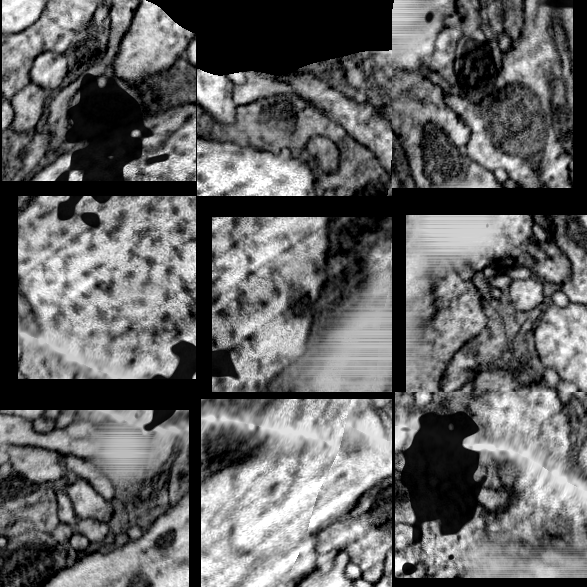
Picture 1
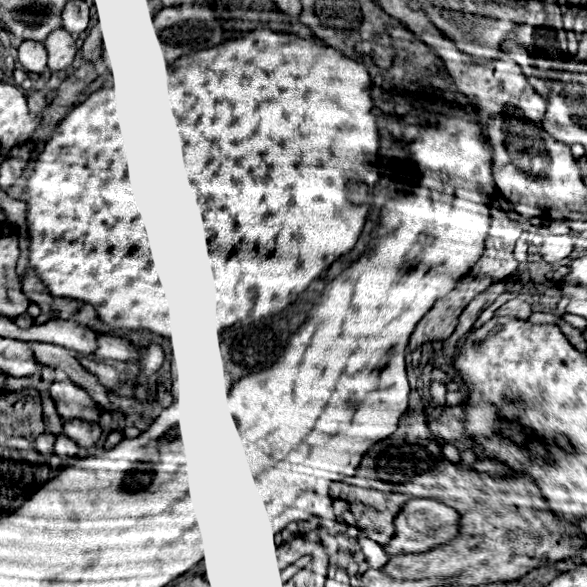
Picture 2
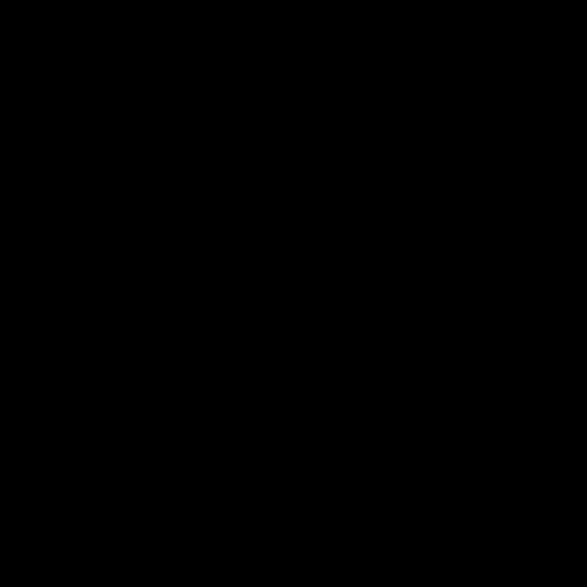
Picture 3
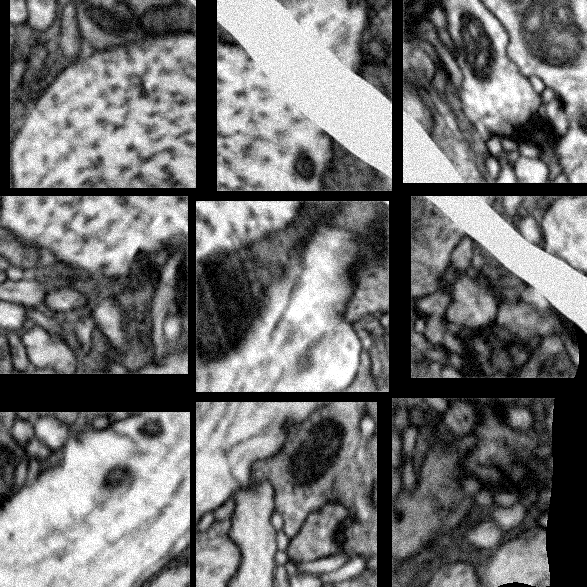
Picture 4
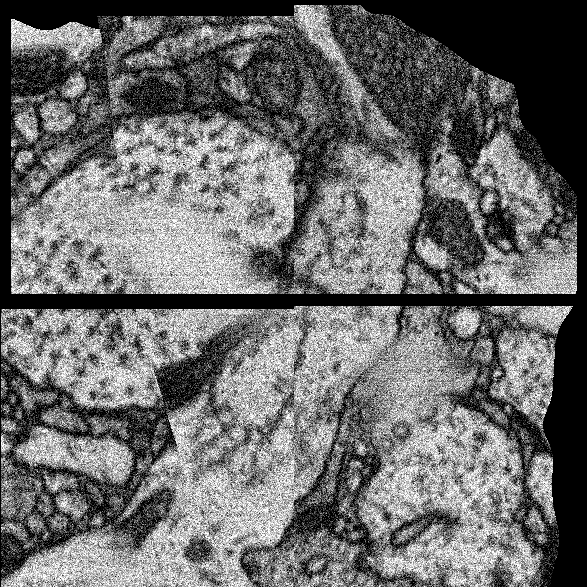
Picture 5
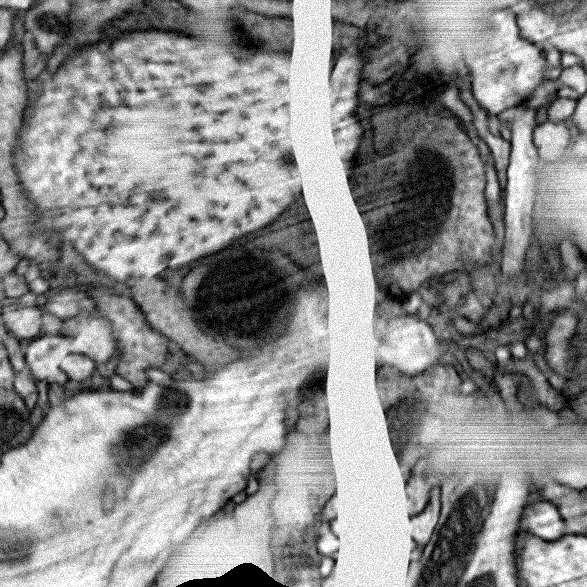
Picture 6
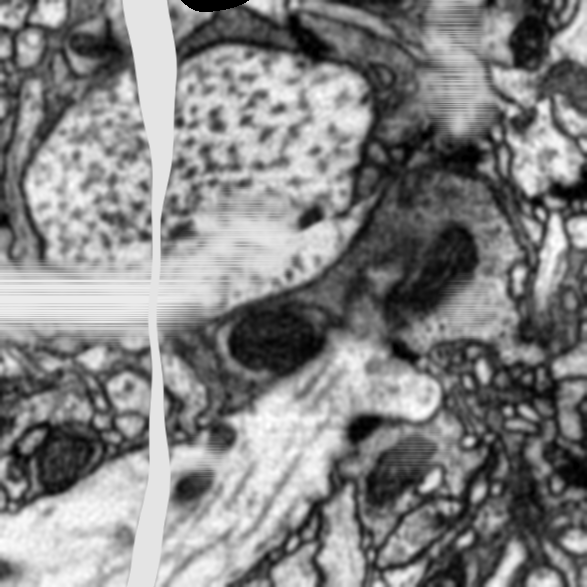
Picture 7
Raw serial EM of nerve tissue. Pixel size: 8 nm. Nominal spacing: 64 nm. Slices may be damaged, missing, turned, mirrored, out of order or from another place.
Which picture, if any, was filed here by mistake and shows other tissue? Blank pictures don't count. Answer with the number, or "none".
none

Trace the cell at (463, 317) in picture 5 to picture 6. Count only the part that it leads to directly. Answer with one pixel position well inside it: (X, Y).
(552, 136)

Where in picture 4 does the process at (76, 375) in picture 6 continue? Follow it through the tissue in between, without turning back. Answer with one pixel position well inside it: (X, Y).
(53, 434)

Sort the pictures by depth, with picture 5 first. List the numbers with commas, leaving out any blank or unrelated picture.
5, 2, 1, 4, 7, 6

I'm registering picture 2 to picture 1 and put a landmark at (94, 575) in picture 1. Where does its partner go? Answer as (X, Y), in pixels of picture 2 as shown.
(79, 485)

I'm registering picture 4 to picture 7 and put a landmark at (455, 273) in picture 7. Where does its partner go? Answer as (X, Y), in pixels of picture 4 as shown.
(383, 257)

